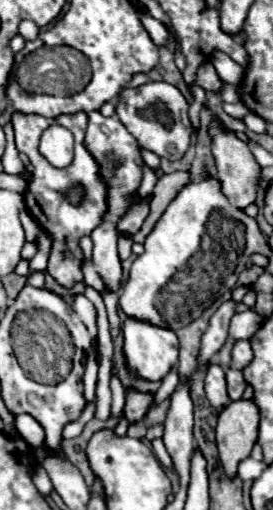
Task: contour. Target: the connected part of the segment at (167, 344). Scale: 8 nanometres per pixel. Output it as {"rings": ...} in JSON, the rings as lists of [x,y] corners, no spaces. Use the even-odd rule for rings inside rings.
{"rings":[[[127,318],[123,324],[123,356],[125,356],[125,366],[129,372],[139,376],[141,380],[147,382],[157,382],[163,380],[173,364],[177,362],[179,354],[179,342],[173,330],[167,328],[157,328],[147,322],[137,322],[133,318]]]}

